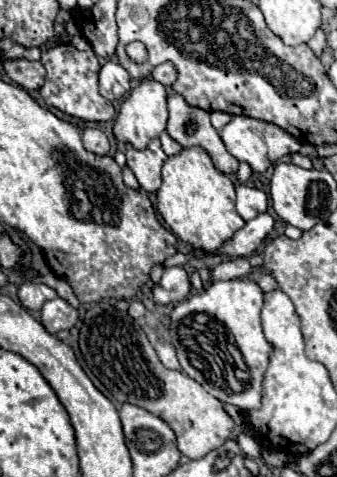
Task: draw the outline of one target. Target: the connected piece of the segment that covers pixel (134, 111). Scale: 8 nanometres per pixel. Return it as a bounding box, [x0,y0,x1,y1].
[114,78,168,150]

